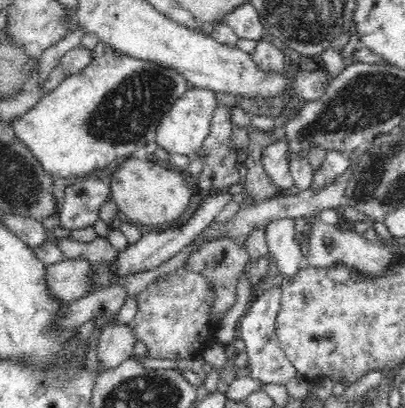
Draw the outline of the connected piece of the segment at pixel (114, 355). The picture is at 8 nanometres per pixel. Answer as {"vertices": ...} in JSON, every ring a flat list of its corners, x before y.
{"vertices":[[126,324,108,326,101,330,98,337,96,356,103,369,113,368,133,357,133,345,136,333,132,332]]}

